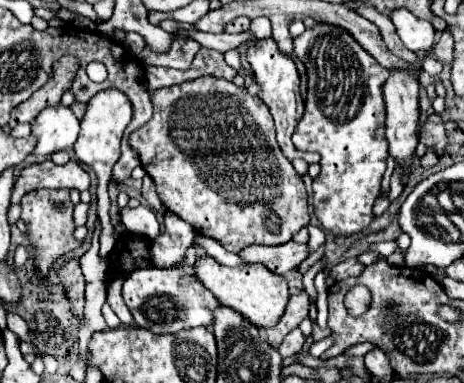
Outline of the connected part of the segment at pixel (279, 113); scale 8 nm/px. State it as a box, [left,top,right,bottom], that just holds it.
[248,38,320,164]

